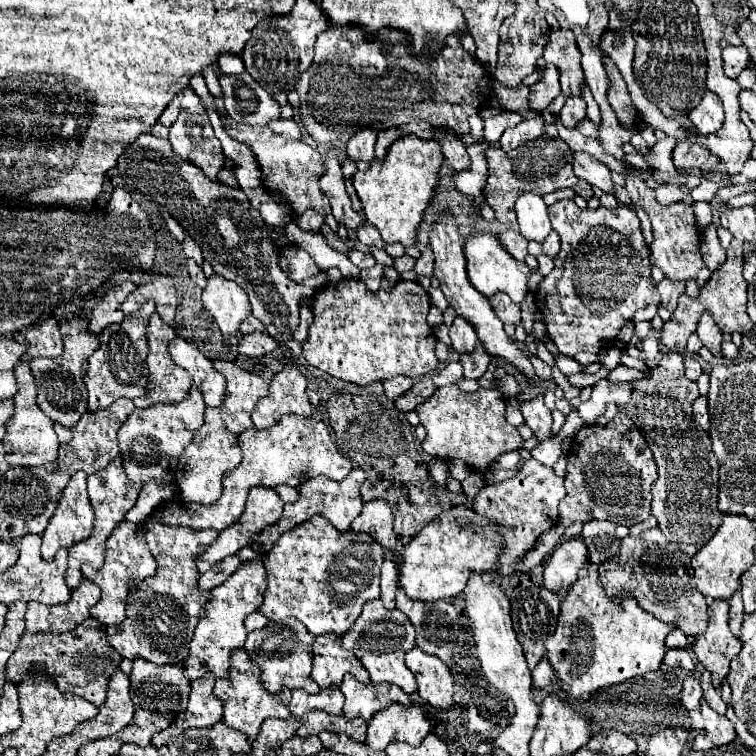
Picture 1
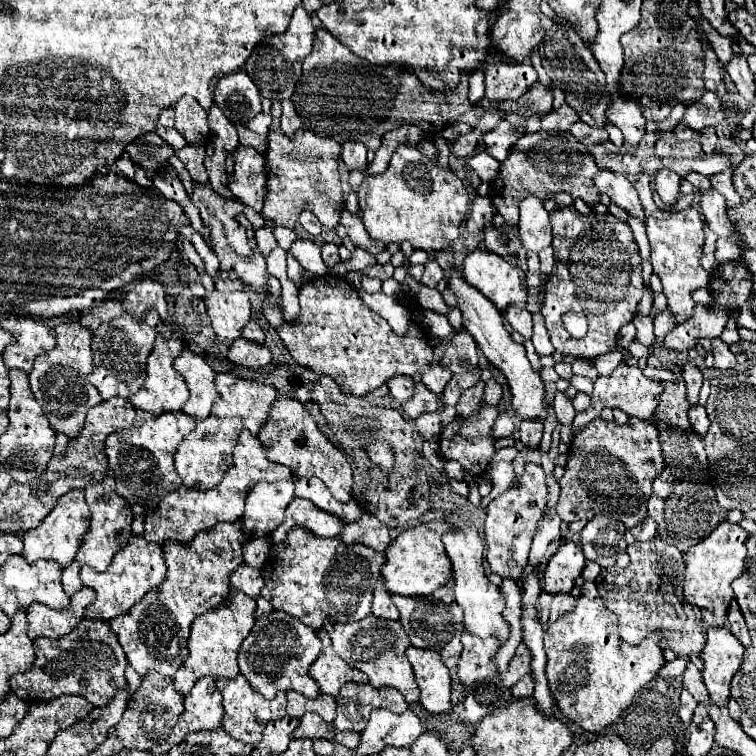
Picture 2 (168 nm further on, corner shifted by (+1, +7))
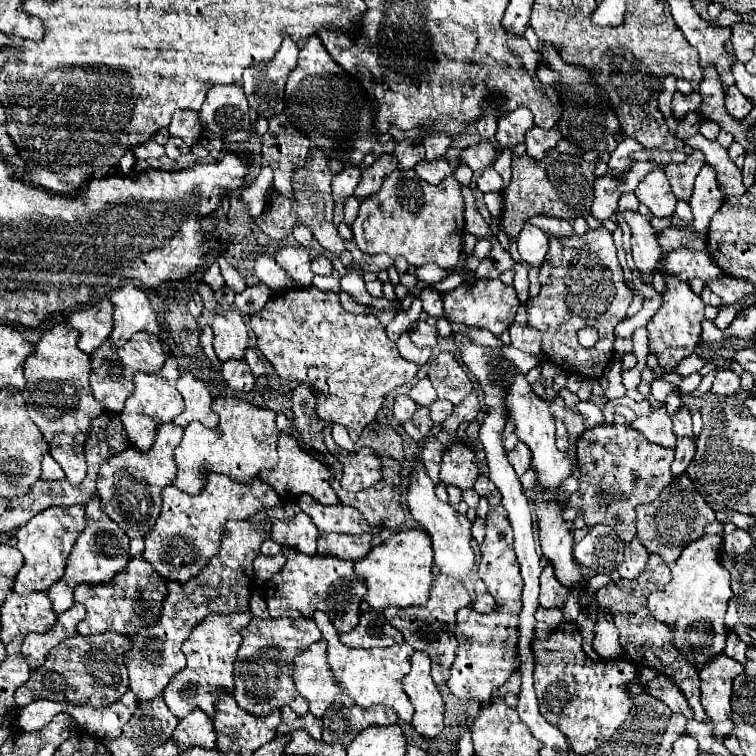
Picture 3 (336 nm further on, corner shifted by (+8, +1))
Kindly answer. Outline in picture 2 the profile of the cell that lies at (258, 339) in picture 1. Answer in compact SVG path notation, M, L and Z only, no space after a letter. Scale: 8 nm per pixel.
M238 337L238 341L234 341L228 351L228 359L238 365L252 367L252 369L264 367L268 363L268 347L264 343Z

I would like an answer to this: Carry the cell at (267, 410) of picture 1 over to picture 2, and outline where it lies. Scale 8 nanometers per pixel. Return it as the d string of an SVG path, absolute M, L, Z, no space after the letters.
M280 395L278 401L270 407L270 419L260 429L260 441L270 449L268 459L282 463L292 469L294 475L300 477L318 477L326 483L334 499L348 503L352 499L352 465L344 457L344 453L328 441L328 437L318 429L312 415L306 411L306 407L294 399L292 395Z

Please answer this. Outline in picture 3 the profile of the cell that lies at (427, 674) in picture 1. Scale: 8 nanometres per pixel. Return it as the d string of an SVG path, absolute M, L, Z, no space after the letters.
M423 651L411 657L411 671L401 679L403 691L415 707L413 729L425 737L435 739L443 731L443 697L431 681L431 659Z

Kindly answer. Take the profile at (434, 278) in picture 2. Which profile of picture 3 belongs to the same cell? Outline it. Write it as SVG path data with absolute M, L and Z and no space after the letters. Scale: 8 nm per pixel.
M423 289L419 293L419 297L423 301L423 311L429 317L435 317L435 319L441 319L443 317L443 301L441 301L439 291L435 291L435 289Z

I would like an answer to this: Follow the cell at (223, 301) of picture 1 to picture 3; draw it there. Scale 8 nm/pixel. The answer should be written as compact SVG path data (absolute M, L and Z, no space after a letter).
M223 311L215 315L213 319L213 349L219 357L219 361L229 361L229 359L243 359L247 351L247 327L243 323L243 317L239 311Z

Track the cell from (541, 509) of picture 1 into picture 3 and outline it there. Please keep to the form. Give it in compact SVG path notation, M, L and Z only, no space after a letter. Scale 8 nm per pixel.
M497 505L487 513L487 535L481 543L481 563L479 577L489 587L489 593L497 601L497 609L490 614L477 613L471 606L461 608L457 615L455 635L459 639L457 657L451 667L451 677L447 687L459 699L489 699L495 687L501 687L511 673L519 669L519 607L521 607L521 591L523 579L519 575L519 563L515 559L515 551L511 547L511 525L507 519L507 511Z

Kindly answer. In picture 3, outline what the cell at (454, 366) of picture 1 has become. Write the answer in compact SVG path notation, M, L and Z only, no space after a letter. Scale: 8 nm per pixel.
M427 377L419 379L419 381L413 385L413 389L409 391L409 397L411 397L417 405L421 405L421 407L429 407L429 405L437 399L435 389L433 389L433 385L431 385L431 381L429 381Z

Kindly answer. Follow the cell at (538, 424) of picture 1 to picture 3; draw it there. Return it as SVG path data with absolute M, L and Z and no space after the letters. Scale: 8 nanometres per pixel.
M519 441L519 443L515 445L515 449L509 451L509 463L513 465L513 469L515 469L515 473L517 473L519 477L529 469L529 465L531 465L531 451L527 449L525 443Z

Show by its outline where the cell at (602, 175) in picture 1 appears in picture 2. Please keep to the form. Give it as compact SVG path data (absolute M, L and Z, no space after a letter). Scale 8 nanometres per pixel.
M598 169L598 173L594 175L594 185L600 189L600 193L606 193L616 205L626 209L628 213L636 215L642 221L646 219L636 189L622 173L616 173L612 169Z

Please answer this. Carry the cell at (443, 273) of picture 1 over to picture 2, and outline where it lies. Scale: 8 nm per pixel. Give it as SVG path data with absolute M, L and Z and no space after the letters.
M450 269L448 289L452 289L452 293L458 299L458 309L462 311L462 323L468 329L468 333L474 337L474 341L478 343L478 347L482 349L482 353L486 355L490 365L500 369L506 375L508 387L512 391L512 407L516 409L516 413L522 419L546 419L548 413L546 413L546 405L544 405L544 383L542 383L540 375L532 369L532 365L526 357L524 345L516 343L510 337L510 333L504 329L504 317L502 317L502 313L498 313L496 305L490 305L490 299L482 297L482 293L478 293L478 289L470 289L470 285L466 285L466 281L458 269Z

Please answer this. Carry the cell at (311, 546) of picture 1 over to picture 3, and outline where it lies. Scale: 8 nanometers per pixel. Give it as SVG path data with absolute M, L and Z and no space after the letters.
M291 547L283 551L287 555L285 567L265 583L265 599L273 619L277 617L313 617L315 611L329 615L333 627L339 633L351 631L359 623L361 603L365 597L365 585L357 581L353 571L353 561L341 561L333 557L311 557L303 555Z

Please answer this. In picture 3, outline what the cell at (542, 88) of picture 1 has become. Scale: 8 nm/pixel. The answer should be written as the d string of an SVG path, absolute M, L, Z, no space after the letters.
M515 109L499 117L499 127L495 133L499 149L515 149L519 143L525 141L527 129L533 127L533 115L529 109Z

